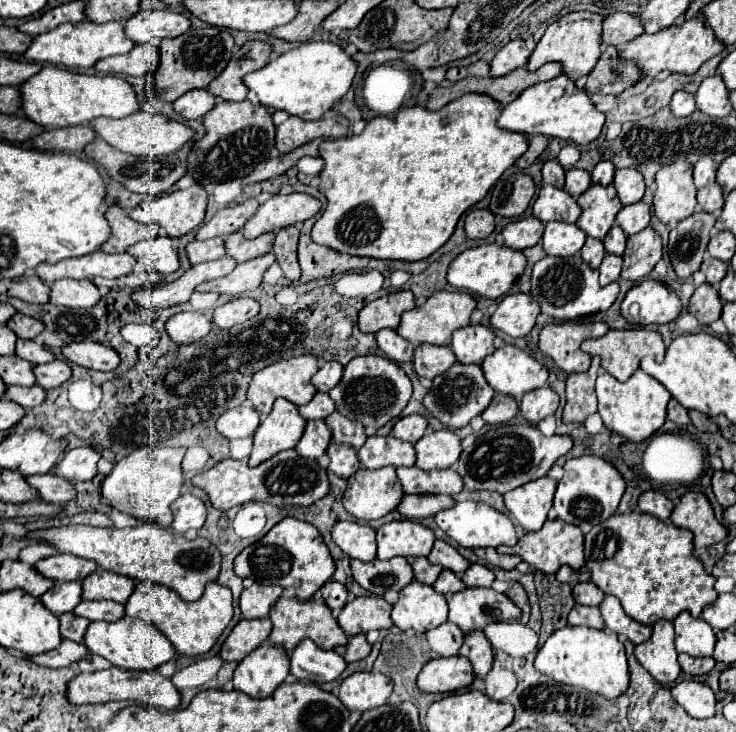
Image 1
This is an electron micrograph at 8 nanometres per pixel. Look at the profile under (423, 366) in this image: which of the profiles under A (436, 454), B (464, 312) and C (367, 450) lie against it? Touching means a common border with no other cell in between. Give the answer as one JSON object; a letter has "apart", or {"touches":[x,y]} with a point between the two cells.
{"A":"apart","B":{"touches":[433,344]},"C":"apart"}

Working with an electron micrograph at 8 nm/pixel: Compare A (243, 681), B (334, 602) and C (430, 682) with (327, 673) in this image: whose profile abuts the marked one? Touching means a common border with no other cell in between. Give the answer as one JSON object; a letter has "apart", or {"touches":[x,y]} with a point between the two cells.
{"A":{"touches":[290,663]},"B":"apart","C":"apart"}

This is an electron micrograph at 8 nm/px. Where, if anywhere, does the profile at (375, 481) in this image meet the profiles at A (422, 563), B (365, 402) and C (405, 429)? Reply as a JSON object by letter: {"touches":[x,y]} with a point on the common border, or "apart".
{"A":"apart","B":"apart","C":"apart"}

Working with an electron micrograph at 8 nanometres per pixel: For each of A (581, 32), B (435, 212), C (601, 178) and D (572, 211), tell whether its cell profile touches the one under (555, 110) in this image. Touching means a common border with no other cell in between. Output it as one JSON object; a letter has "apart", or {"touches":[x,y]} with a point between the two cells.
{"A":{"touches":[568,77]},"B":{"touches":[505,129]},"C":"apart","D":"apart"}

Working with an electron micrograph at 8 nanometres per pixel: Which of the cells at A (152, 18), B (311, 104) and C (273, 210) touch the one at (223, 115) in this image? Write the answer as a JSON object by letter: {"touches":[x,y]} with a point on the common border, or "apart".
{"A":"apart","B":{"touches":[264,106]},"C":"apart"}

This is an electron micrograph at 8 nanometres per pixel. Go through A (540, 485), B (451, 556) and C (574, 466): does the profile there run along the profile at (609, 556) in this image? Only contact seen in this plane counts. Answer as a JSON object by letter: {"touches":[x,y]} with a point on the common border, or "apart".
{"A":"apart","B":"apart","C":{"touches":[600,522]}}

